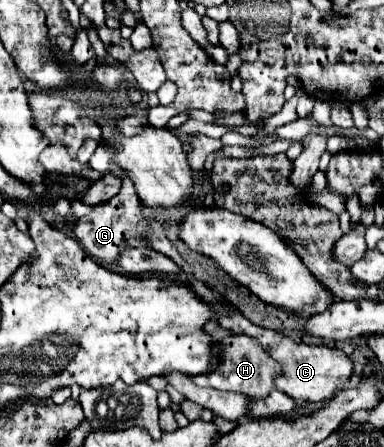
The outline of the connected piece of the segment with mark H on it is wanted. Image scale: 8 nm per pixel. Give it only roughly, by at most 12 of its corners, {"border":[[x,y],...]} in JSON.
{"border":[[227,336],[195,384],[265,398],[279,364],[251,336]]}

